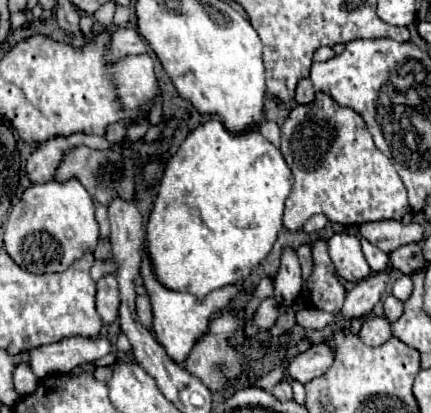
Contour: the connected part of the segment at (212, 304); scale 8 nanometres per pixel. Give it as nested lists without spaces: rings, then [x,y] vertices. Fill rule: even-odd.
[[[145,255],[143,259],[143,265],[141,265],[141,275],[145,279],[145,287],[149,291],[149,297],[151,297],[151,305],[153,305],[153,329],[155,329],[155,337],[157,341],[163,345],[163,349],[167,351],[167,355],[173,359],[173,361],[183,361],[187,359],[191,347],[195,345],[195,339],[197,335],[201,335],[203,331],[207,331],[207,323],[209,323],[209,317],[217,311],[221,311],[223,307],[227,307],[231,301],[235,301],[241,291],[249,293],[249,287],[245,285],[227,285],[227,287],[221,287],[217,291],[211,291],[203,301],[199,301],[197,297],[193,297],[191,293],[179,293],[179,291],[171,291],[167,287],[163,287],[157,277],[153,275],[153,269],[151,269],[151,263],[149,263],[149,257]]]

